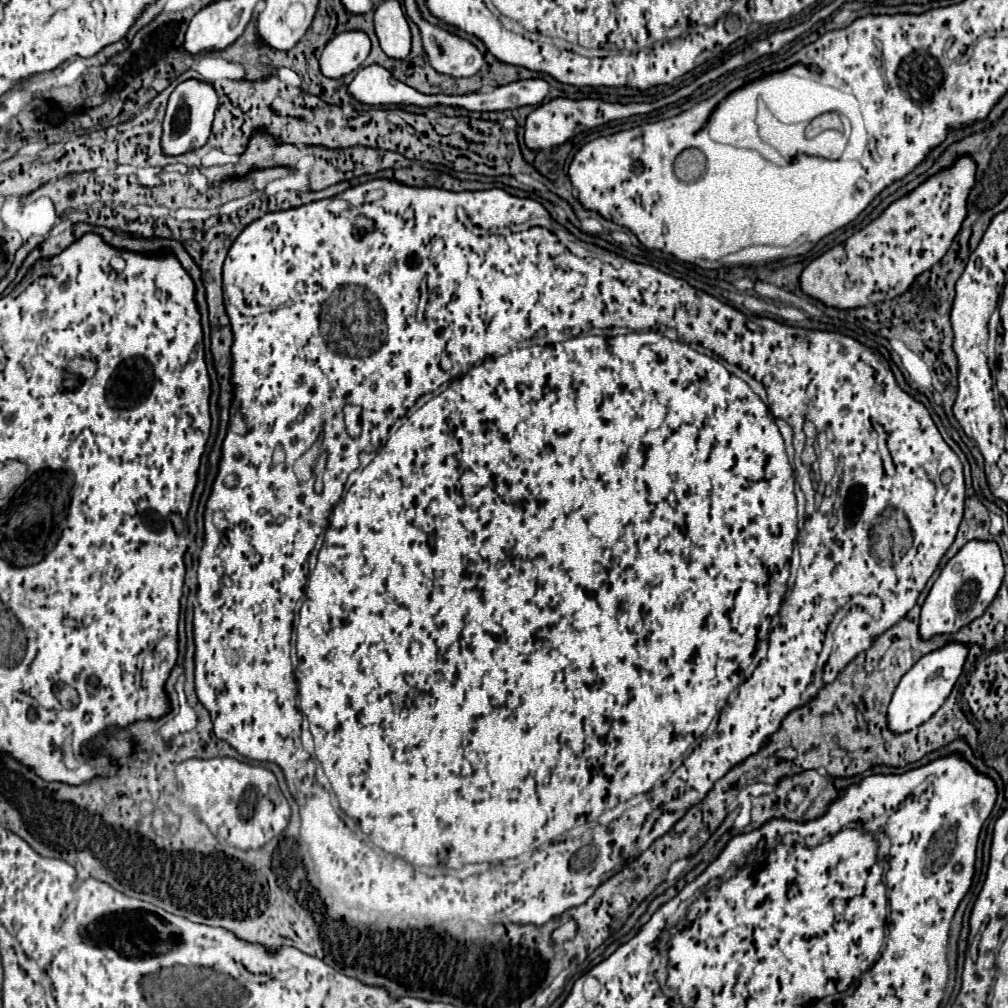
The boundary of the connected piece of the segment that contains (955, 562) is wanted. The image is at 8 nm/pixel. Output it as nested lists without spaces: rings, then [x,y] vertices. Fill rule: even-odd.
[[[968,541],[940,571],[920,615],[920,635],[930,639],[940,633],[954,633],[980,617],[996,597],[1004,577],[1004,561],[996,541]]]

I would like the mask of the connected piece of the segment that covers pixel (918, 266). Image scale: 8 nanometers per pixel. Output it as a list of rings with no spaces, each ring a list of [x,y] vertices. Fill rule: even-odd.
[[[958,157],[948,169],[938,171],[908,195],[890,203],[878,219],[808,263],[800,275],[806,295],[826,307],[854,309],[900,297],[918,275],[936,265],[950,249],[964,213],[968,213],[968,193],[976,185],[976,161]]]

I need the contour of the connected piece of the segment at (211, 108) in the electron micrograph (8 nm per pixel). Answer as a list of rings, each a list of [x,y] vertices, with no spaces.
[[[196,77],[186,79],[184,83],[178,83],[168,99],[168,109],[164,117],[162,151],[166,155],[180,155],[180,153],[202,147],[210,137],[216,107],[218,107],[218,93],[214,91],[210,83],[196,79]]]

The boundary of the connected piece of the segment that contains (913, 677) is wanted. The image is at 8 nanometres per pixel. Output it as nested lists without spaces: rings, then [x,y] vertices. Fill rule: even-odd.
[[[946,643],[940,649],[934,649],[932,653],[926,653],[924,657],[918,659],[918,663],[900,679],[894,697],[890,701],[888,707],[888,727],[894,733],[904,733],[908,729],[914,729],[918,725],[922,725],[924,721],[928,721],[938,709],[940,705],[946,701],[946,697],[950,695],[956,679],[962,673],[964,661],[968,657],[968,645],[966,643]]]

